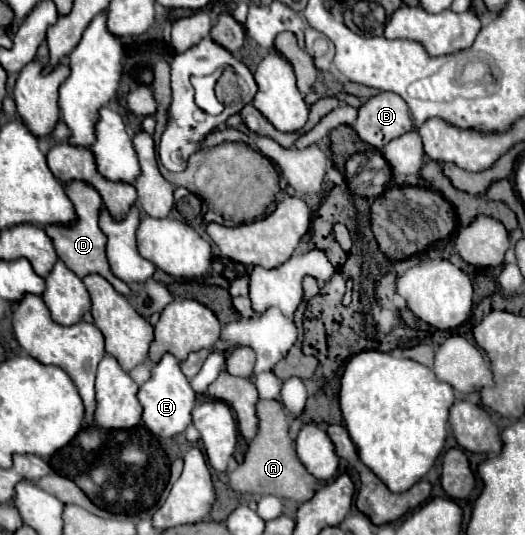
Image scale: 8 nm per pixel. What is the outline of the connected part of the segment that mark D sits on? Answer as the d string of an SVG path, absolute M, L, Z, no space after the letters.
M72 181L66 185L66 193L76 209L76 215L78 215L78 221L70 227L64 227L64 225L50 225L46 227L46 235L52 239L54 243L54 249L58 253L58 257L64 261L64 265L74 271L80 279L84 279L86 275L92 275L92 273L98 273L102 275L120 295L128 295L130 293L130 287L126 283L122 283L118 277L112 275L110 267L108 267L108 259L106 259L106 253L104 253L104 245L106 245L106 237L104 233L100 231L98 227L98 217L100 217L100 209L102 209L102 199L98 195L98 191L94 191L90 185L82 183L82 181Z

